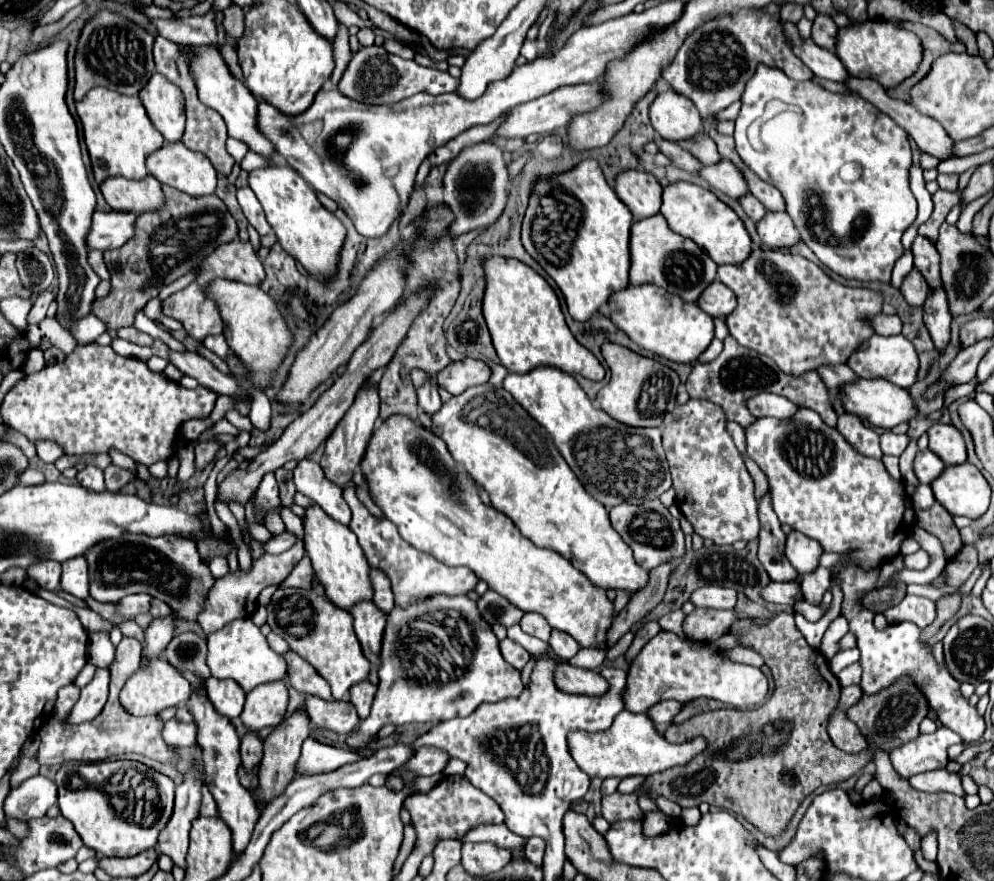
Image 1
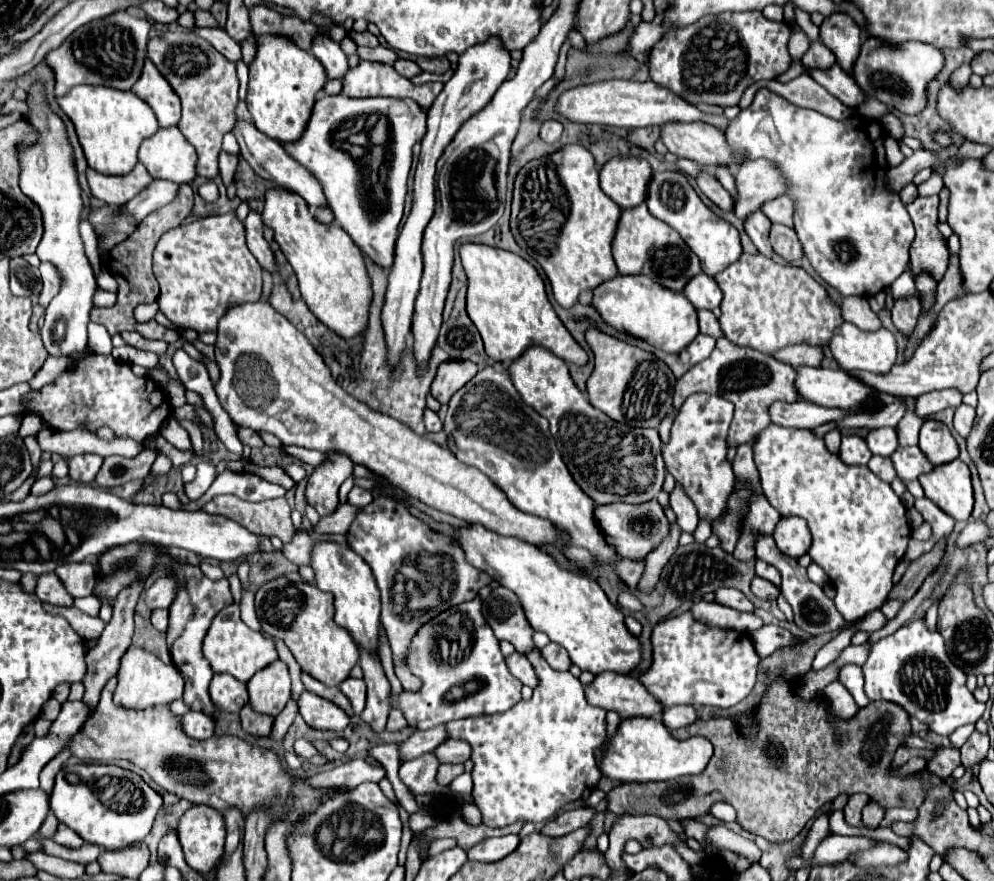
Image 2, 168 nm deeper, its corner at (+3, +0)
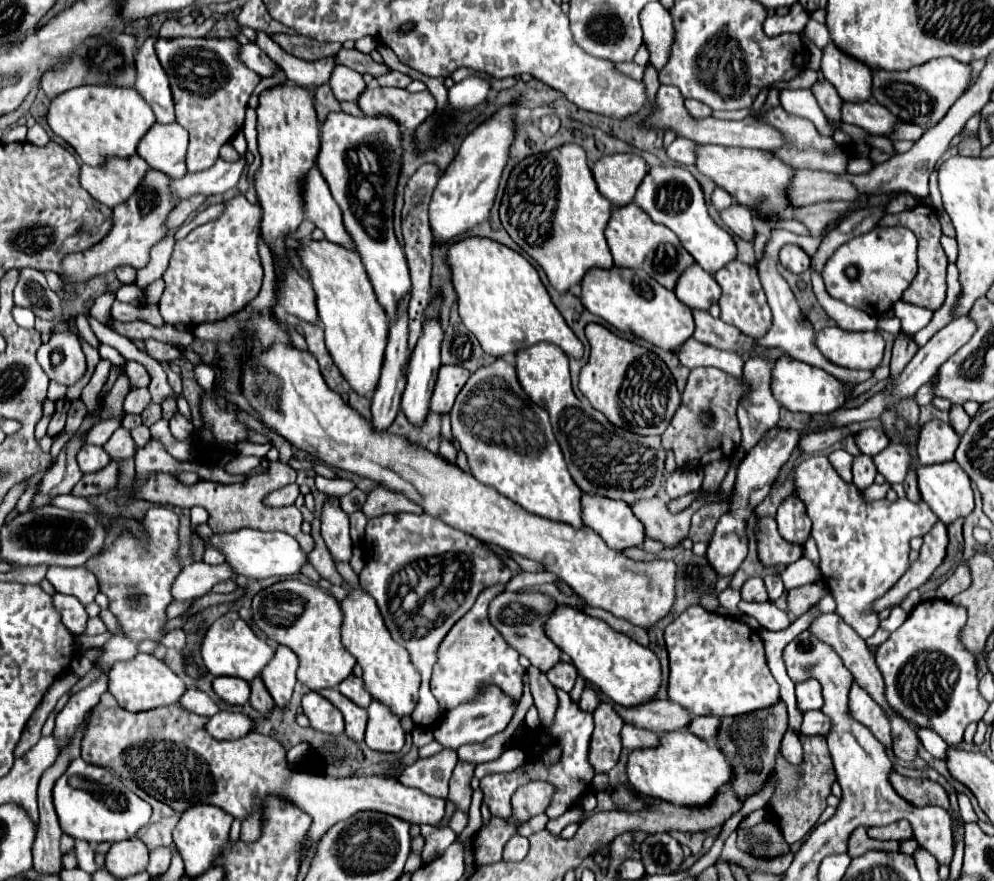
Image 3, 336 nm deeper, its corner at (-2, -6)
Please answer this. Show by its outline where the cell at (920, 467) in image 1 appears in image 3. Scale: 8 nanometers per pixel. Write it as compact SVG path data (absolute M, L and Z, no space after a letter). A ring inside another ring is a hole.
M892 442L886 450L882 450L878 456L874 456L874 464L878 472L890 482L890 484L902 484L906 478L906 472L910 470L910 464L916 464L916 452L910 452L900 442Z

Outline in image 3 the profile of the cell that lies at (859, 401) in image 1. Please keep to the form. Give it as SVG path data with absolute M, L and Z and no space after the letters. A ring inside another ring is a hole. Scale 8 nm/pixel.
M784 356L784 360L778 360L772 368L772 394L778 400L780 406L792 410L792 412L804 412L804 414L828 414L844 406L846 392L842 388L842 382L828 372L808 366L804 362L798 362L794 358Z

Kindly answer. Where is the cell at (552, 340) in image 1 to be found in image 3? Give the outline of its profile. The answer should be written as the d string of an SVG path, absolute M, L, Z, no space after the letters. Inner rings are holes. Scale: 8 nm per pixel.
M466 238L448 250L454 286L458 292L458 312L468 330L478 338L482 350L494 358L516 354L532 344L556 344L570 358L584 356L582 342L564 322L552 304L536 268L518 252L488 238Z

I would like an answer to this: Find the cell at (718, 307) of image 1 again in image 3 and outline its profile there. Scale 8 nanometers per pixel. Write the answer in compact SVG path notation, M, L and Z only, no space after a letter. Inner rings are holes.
M694 264L680 276L674 294L692 310L708 310L720 300L722 290L714 276L710 276L698 264Z

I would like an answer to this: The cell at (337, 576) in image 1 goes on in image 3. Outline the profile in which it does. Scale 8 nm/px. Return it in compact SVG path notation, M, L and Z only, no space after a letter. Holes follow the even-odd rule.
M344 582L342 586L348 590L348 596L340 602L342 614L344 614L342 644L362 666L362 670L364 670L362 680L364 680L370 696L380 700L382 704L390 706L390 710L398 716L410 714L414 710L416 702L418 702L420 676L410 662L408 650L392 640L390 632L384 626L378 604L374 602L374 598L362 586L352 588L348 582Z

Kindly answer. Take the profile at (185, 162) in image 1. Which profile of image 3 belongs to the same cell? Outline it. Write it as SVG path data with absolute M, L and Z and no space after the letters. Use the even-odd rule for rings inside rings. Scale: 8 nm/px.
M154 124L138 144L138 154L150 168L166 172L172 180L186 176L188 132L180 124Z

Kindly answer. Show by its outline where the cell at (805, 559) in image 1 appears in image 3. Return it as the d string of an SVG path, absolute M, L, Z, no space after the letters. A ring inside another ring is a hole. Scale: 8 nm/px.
M790 496L780 504L776 522L778 522L778 530L780 530L782 538L790 544L804 546L804 542L810 538L812 522L806 516L804 504L796 496Z

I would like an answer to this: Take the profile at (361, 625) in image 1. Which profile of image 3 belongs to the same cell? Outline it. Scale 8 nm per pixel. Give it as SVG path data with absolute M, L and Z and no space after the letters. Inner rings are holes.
M372 700L368 706L368 728L364 740L368 748L380 752L398 752L404 746L404 730L400 726L400 718L394 716L390 708L382 706L380 700Z

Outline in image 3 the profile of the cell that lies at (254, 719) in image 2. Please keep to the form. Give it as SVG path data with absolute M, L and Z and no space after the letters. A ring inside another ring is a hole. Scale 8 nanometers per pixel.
M260 676L256 680L252 680L252 696L250 696L250 706L254 710L260 710L264 716L268 716L272 710L274 710L274 700L270 698L268 690L264 688Z

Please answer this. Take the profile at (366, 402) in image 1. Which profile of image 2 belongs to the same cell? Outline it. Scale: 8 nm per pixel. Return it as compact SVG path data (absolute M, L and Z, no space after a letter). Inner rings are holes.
M327 454L327 462L317 466L307 480L305 498L319 512L329 516L339 506L339 486L353 474L353 462L341 458L341 454Z

